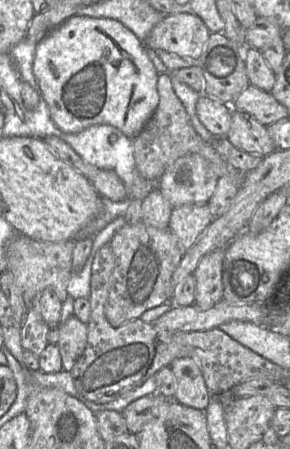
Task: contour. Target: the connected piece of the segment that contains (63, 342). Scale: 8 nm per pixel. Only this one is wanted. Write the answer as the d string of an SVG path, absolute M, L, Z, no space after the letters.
M72 315L58 325L59 338L57 347L61 356L62 367L70 371L85 350L87 342L87 324Z

